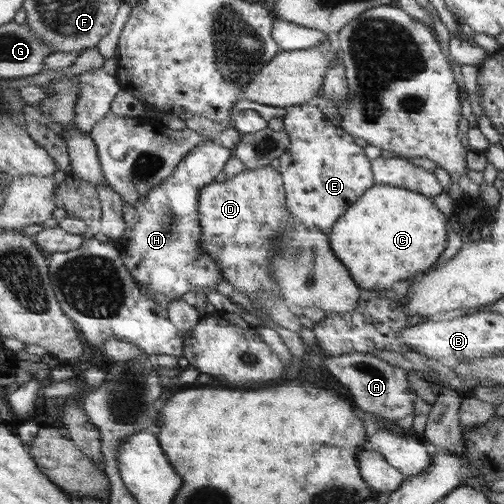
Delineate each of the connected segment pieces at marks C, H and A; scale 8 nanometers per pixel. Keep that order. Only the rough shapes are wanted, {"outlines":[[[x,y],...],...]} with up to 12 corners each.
{"outlines":[[[376,184],[328,239],[362,291],[431,270],[432,197]],[[201,142],[138,200],[118,243],[146,293],[224,280],[200,246],[200,192],[233,157]],[[323,356],[362,412],[416,414],[409,374],[377,356]]]}

